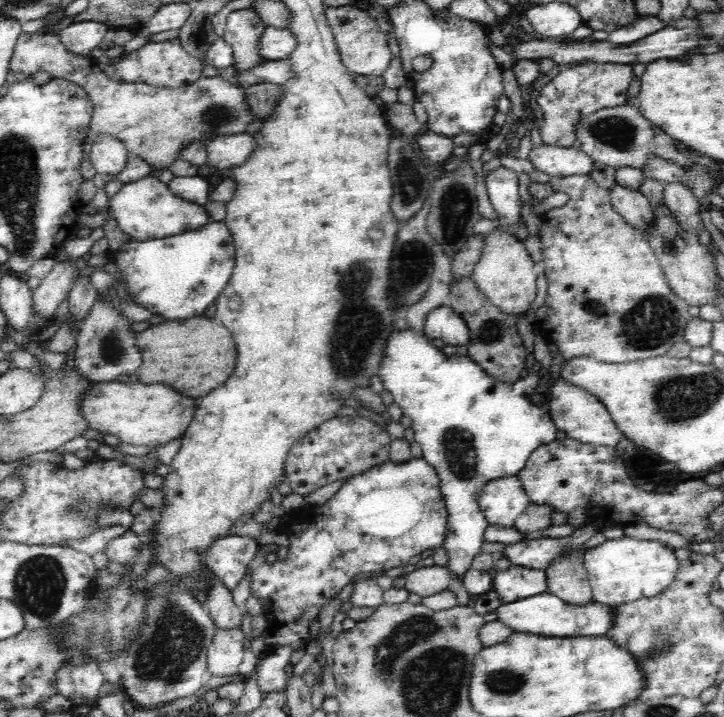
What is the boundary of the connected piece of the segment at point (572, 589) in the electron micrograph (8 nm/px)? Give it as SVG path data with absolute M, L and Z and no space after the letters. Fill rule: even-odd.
M564 547L550 559L544 567L547 592L571 604L593 601L585 550L582 547Z

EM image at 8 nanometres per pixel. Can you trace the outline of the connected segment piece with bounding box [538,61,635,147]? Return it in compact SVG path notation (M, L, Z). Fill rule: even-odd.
M589 61L586 64L566 64L542 90L538 99L544 111L541 126L543 144L550 146L573 147L576 138L576 119L580 115L592 114L605 107L620 106L627 103L626 94L632 77L635 76L633 64L599 63Z

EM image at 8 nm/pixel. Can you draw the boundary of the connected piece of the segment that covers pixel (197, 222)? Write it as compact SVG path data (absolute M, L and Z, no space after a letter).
M157 175L123 183L120 189L108 196L105 208L124 235L137 241L182 234L188 230L196 230L211 220L203 206L172 194L168 185L159 180Z

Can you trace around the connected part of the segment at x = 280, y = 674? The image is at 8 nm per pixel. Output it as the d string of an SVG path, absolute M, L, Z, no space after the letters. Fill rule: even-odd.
M289 646L274 649L264 656L256 672L256 686L263 696L286 688L284 667L294 651Z

